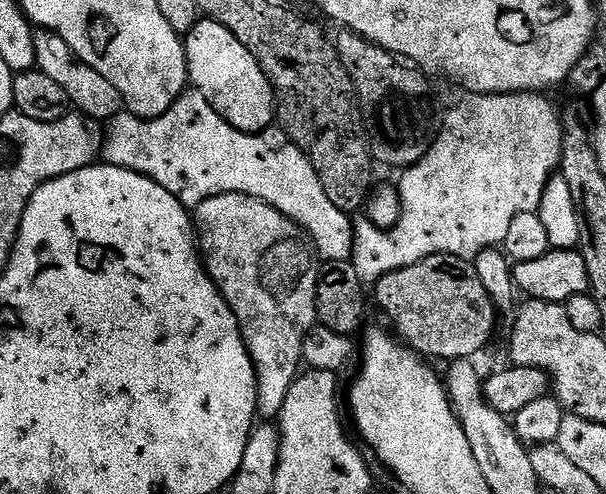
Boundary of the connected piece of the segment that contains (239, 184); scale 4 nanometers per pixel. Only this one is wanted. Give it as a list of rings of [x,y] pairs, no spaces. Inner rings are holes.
[[[195,90],[182,92],[177,101],[161,116],[142,118],[134,116],[128,110],[122,110],[118,115],[121,120],[111,120],[108,125],[109,133],[106,131],[103,136],[104,163],[150,176],[156,184],[166,188],[189,210],[196,209],[197,205],[202,204],[207,198],[224,192],[242,192],[254,196],[289,216],[300,228],[305,229],[322,261],[352,261],[353,220],[350,213],[339,210],[339,206],[335,206],[335,202],[327,198],[327,190],[323,190],[323,182],[304,150],[298,144],[294,144],[288,136],[281,140],[284,131],[279,136],[245,132],[245,140],[253,140],[256,136],[257,140],[265,140],[265,144],[229,144],[229,140],[237,140],[239,129],[232,128]]]

